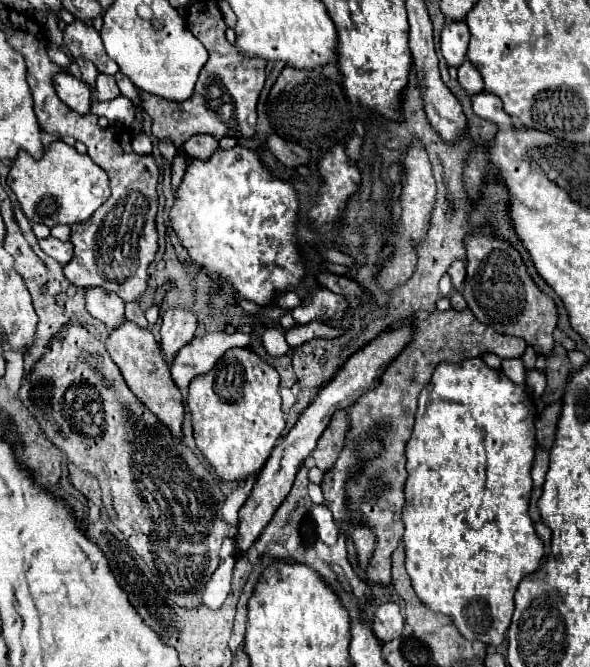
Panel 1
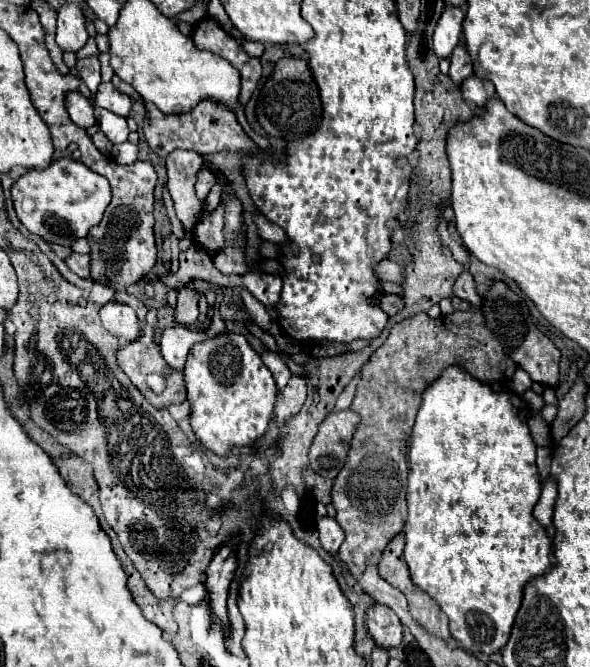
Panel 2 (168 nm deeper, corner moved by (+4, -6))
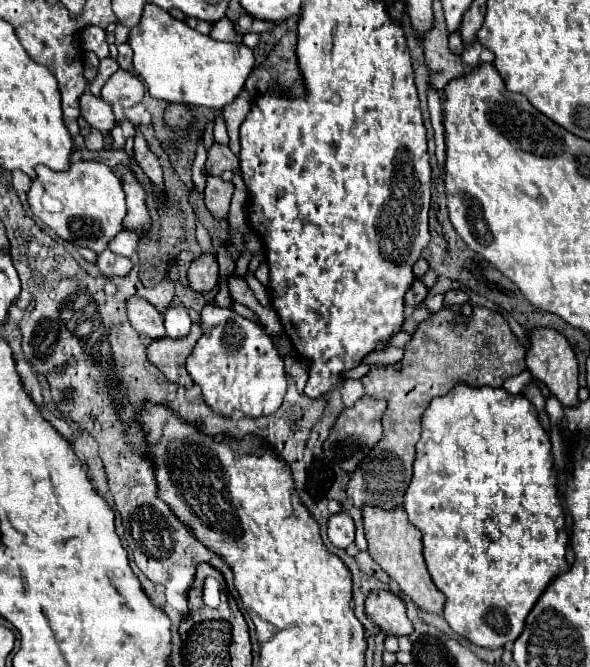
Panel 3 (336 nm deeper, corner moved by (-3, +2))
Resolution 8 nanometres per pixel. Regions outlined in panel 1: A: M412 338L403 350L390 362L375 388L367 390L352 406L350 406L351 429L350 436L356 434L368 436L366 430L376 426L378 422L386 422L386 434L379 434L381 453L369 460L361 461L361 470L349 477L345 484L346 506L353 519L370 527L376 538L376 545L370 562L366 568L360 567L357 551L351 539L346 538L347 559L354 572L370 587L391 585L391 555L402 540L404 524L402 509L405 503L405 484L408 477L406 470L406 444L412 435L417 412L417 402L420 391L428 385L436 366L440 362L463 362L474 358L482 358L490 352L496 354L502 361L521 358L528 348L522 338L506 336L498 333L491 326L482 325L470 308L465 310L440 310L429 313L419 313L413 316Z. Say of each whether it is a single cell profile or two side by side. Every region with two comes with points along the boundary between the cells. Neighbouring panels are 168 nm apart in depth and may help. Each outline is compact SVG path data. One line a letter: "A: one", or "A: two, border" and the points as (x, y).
A: one

